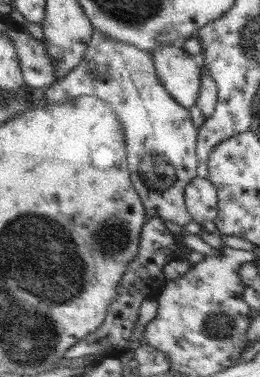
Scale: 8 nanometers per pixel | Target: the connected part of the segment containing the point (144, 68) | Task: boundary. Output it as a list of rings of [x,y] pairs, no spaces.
[[[94,30],[84,61],[67,78],[59,79],[44,94],[48,103],[69,103],[70,99],[77,99],[79,95],[95,96],[106,101],[124,125],[131,179],[143,200],[148,217],[159,216],[180,226],[194,221],[186,204],[186,187],[197,177],[200,162],[197,155],[199,130],[190,109],[181,105],[161,83],[157,75],[156,61],[153,61],[150,52],[141,50],[135,45],[113,40],[101,30]]]

